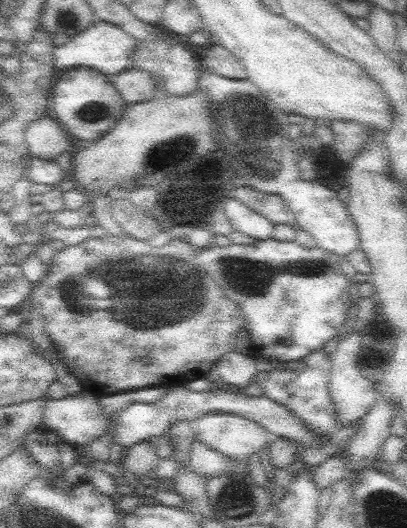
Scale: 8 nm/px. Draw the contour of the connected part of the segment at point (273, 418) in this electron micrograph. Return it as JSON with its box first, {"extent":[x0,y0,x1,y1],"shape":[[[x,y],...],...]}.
{"extent":[81,386,331,463],"shape":[[[179,386],[171,389],[155,404],[134,402],[127,408],[119,411],[119,417],[117,417],[117,419],[110,417],[110,430],[104,432],[104,434],[102,434],[99,439],[93,441],[91,445],[83,446],[86,452],[82,454],[81,457],[106,463],[109,456],[109,449],[113,443],[131,448],[133,445],[147,441],[152,437],[157,438],[163,436],[168,432],[169,427],[178,420],[187,419],[191,422],[213,413],[231,413],[237,416],[244,416],[268,429],[272,439],[284,437],[293,444],[297,442],[297,445],[301,444],[310,448],[329,444],[329,438],[331,437],[329,435],[318,435],[315,431],[310,431],[307,423],[303,423],[289,408],[282,404],[275,403],[268,395],[264,394],[259,397],[251,397],[245,395],[245,393],[231,393],[229,391],[220,390],[219,388],[205,390],[203,392],[191,392],[183,388],[183,386]]]}

